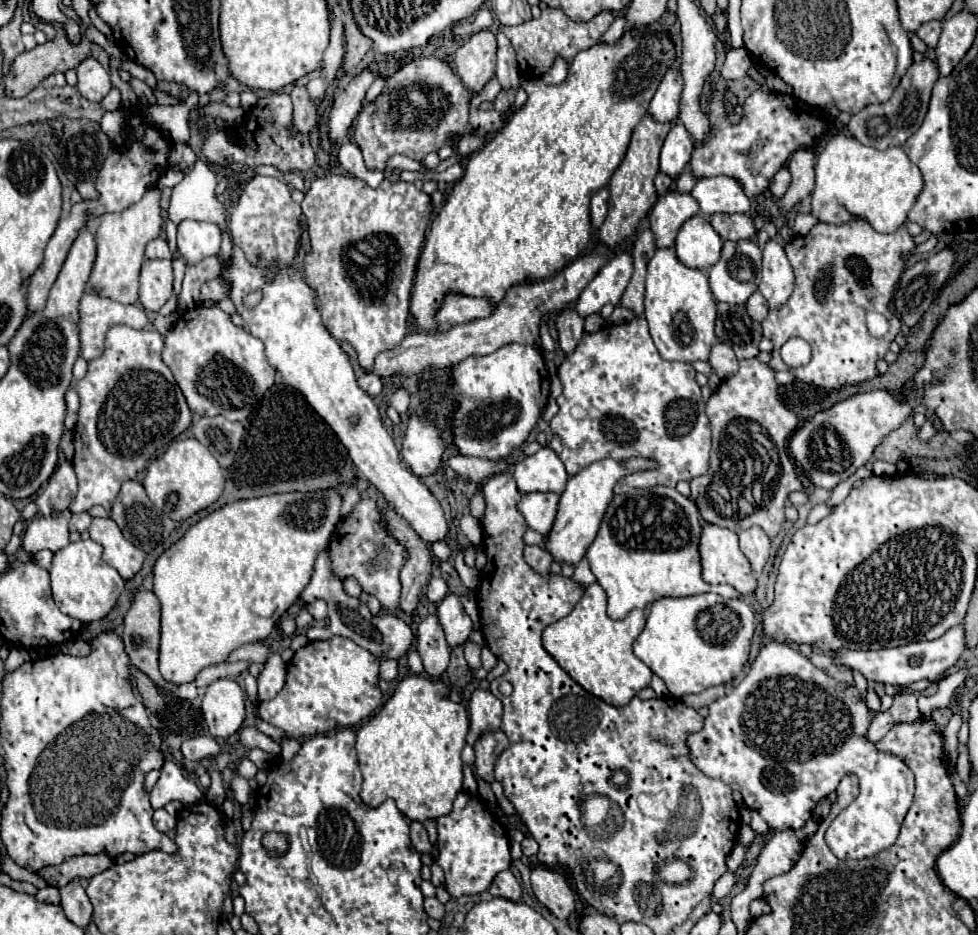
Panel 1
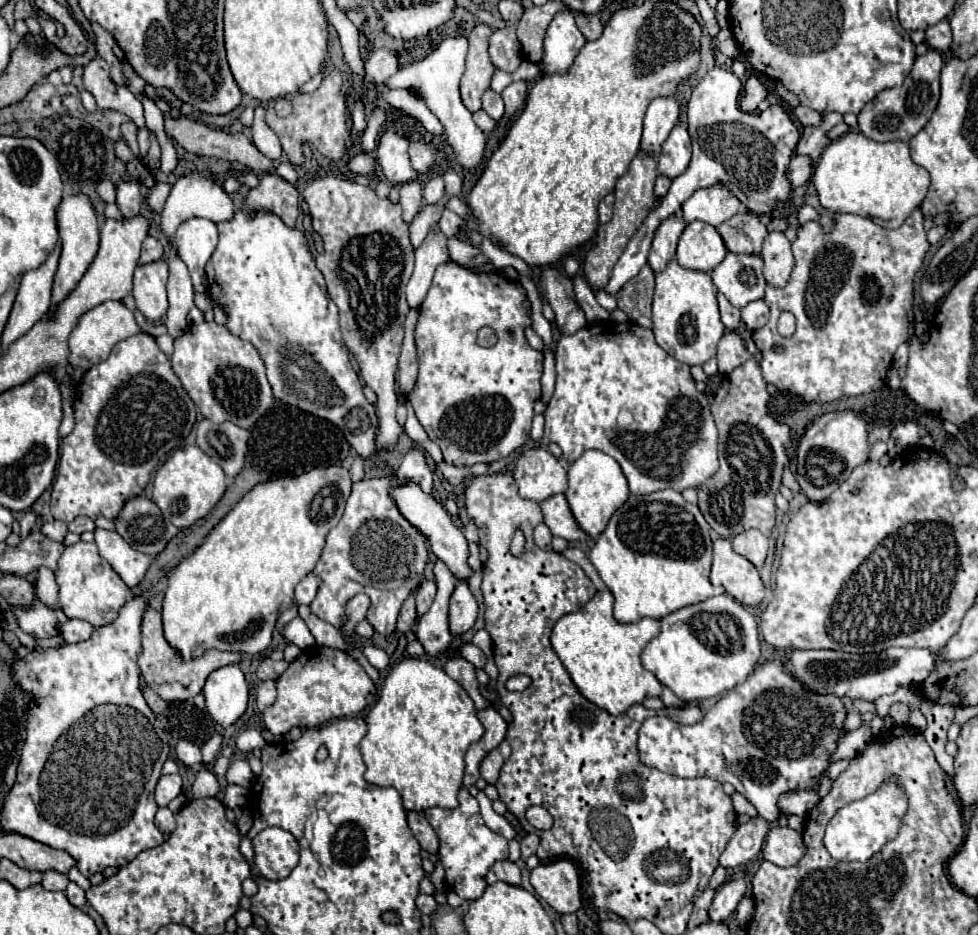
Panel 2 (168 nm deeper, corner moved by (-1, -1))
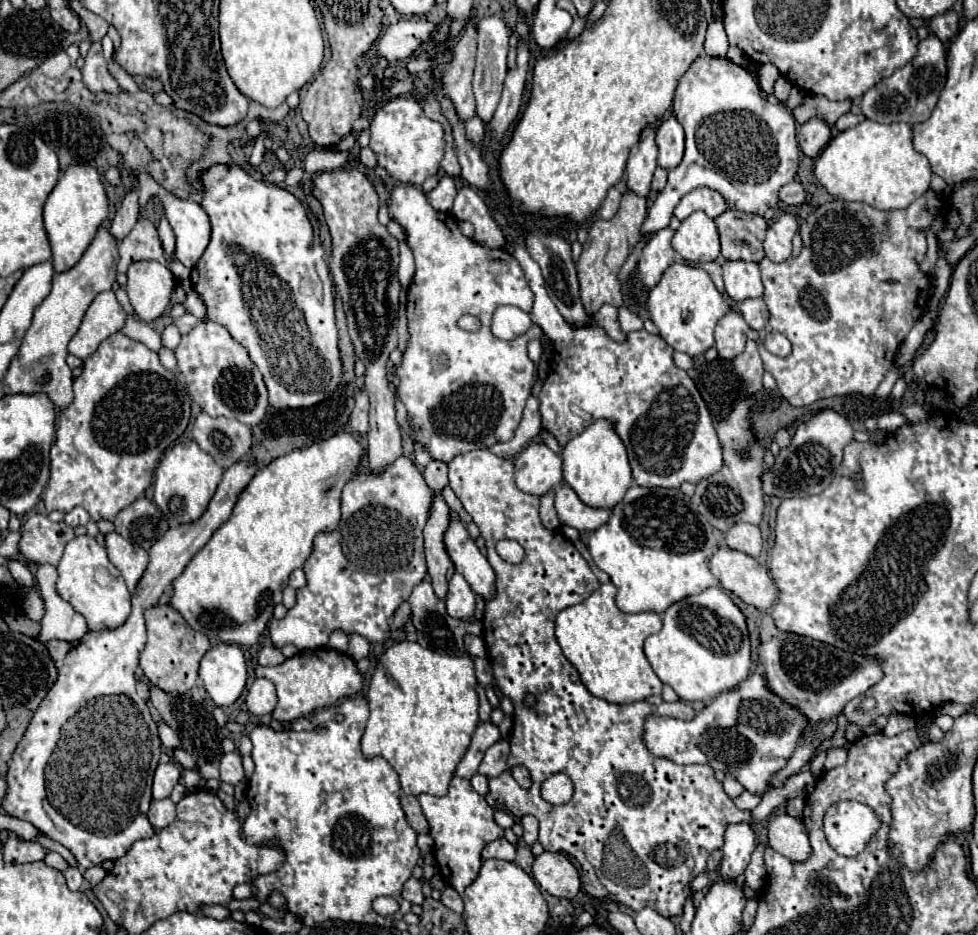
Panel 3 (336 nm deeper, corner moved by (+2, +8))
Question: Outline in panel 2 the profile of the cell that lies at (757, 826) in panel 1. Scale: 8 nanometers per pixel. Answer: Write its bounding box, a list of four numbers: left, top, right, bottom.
[732,793,758,817]

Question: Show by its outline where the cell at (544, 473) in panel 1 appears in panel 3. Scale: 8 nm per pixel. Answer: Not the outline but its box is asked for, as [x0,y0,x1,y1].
[515,442,561,496]

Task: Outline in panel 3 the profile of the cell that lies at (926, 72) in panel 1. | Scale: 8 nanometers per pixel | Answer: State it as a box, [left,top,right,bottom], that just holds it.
[861,34,947,124]

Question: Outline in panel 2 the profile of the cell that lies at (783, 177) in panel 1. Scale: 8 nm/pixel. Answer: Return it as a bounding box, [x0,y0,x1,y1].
[788,155,812,189]

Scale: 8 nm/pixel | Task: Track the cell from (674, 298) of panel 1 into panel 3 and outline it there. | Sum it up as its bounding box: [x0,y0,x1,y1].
[647,262,729,356]

